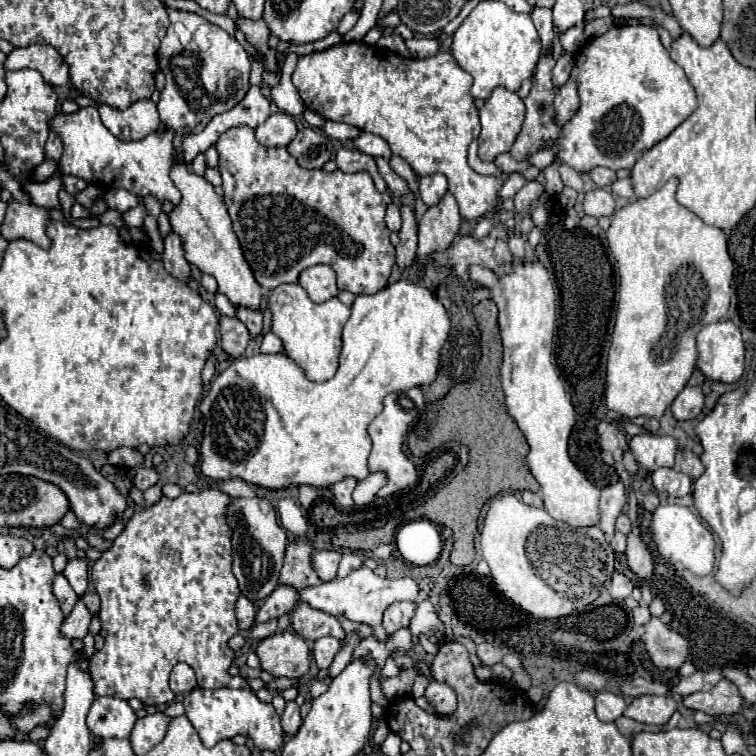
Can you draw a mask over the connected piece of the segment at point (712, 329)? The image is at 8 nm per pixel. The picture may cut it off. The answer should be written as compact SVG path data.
M718 320L700 330L696 368L708 382L736 384L744 374L744 342L740 328L730 320Z

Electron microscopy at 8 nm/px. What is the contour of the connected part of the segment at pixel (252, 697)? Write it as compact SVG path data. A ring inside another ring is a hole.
M194 688L184 698L186 718L196 728L204 746L214 746L220 740L230 740L236 734L248 736L260 750L278 750L284 742L284 732L280 726L280 716L276 714L272 704L258 700L258 696L250 688L218 688L218 690L204 690Z

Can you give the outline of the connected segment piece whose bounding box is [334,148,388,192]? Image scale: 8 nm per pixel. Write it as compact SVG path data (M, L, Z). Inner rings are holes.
M340 148L340 150L336 152L334 162L336 162L338 170L342 170L342 172L366 170L366 172L372 176L372 180L374 180L374 184L376 184L376 190L380 190L380 192L386 192L386 190L388 190L384 178L382 178L380 172L376 170L376 162L374 162L372 156L362 154L362 152L356 150L356 148Z

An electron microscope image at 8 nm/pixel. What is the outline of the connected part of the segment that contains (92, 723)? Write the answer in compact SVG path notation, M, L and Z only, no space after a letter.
M114 696L96 698L88 712L88 728L98 738L128 738L136 714L126 700Z

